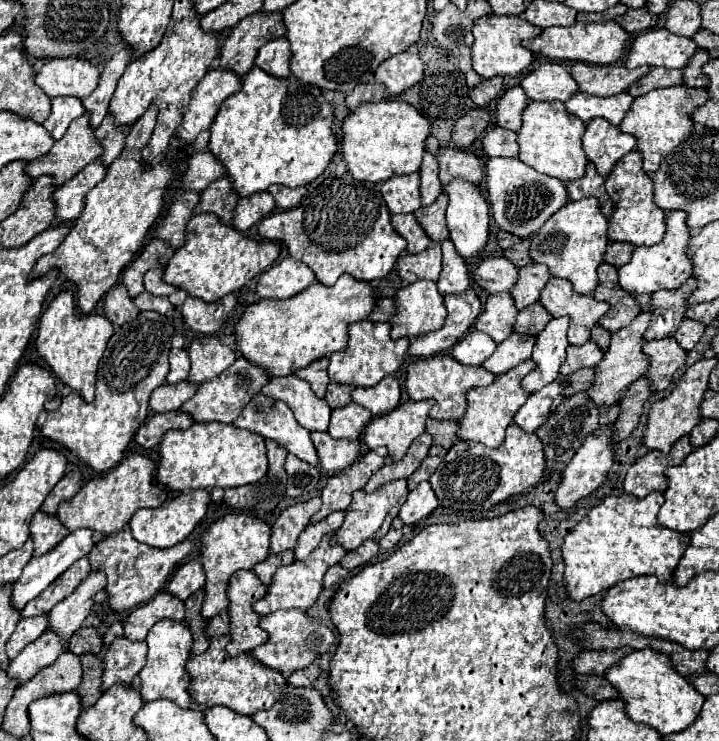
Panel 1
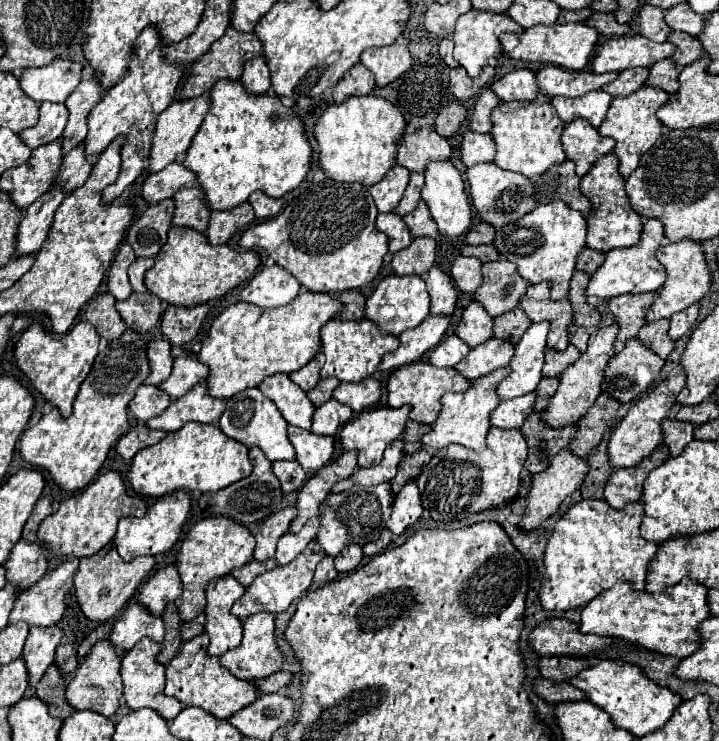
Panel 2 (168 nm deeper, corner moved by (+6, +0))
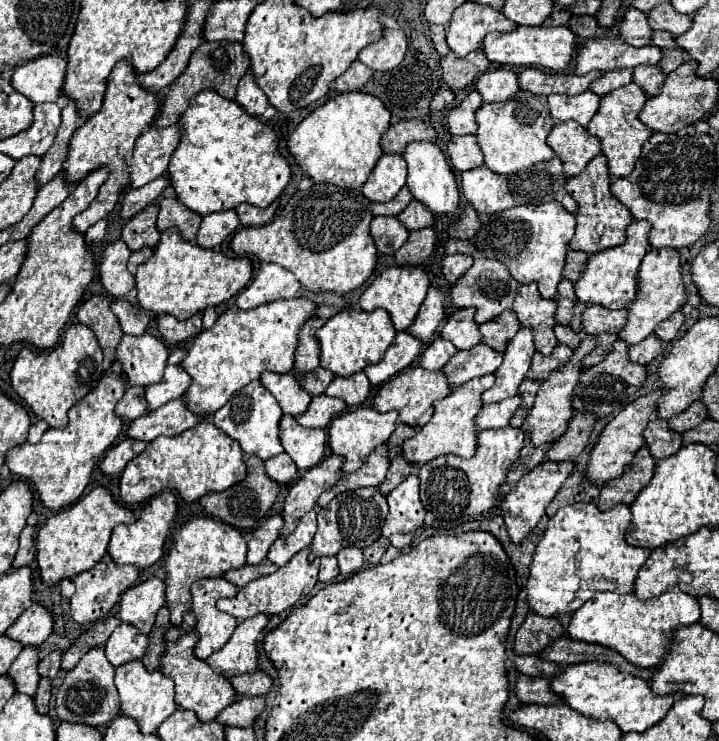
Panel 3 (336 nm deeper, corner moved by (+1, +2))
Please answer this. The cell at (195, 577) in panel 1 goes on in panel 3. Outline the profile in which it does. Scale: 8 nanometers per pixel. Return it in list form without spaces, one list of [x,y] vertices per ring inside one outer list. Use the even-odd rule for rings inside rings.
[[[150,577],[148,581],[130,587],[120,601],[120,617],[142,633],[150,633],[156,613],[166,605],[166,583],[160,577]]]

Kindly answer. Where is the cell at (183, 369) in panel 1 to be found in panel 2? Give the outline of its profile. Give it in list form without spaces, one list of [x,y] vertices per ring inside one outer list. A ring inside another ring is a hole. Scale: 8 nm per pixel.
[[[149,341],[147,343],[147,357],[149,357],[149,377],[145,379],[145,385],[159,385],[169,377],[173,357],[171,357],[171,345],[169,341]]]

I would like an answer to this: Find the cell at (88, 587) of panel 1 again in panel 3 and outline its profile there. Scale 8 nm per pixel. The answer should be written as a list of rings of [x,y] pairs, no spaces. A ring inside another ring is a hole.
[[[22,649],[18,659],[12,663],[8,669],[8,675],[14,679],[16,691],[34,695],[38,689],[40,673],[38,673],[38,663],[40,663],[40,649]]]

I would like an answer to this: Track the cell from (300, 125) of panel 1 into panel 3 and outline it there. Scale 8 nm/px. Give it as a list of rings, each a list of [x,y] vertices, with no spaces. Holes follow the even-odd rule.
[[[202,91],[180,117],[186,131],[168,167],[178,199],[200,215],[236,209],[240,203],[268,207],[292,179],[292,167],[280,153],[278,131],[260,117],[250,117],[234,99]]]

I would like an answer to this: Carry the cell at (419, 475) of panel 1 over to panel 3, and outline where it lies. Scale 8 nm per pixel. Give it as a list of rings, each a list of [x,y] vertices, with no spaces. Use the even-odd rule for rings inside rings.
[[[396,457],[396,459],[392,459],[388,477],[382,481],[380,491],[382,491],[384,495],[388,495],[388,493],[390,493],[394,487],[398,487],[400,481],[406,479],[406,475],[410,475],[412,471],[414,471],[414,463],[408,463],[404,457]]]

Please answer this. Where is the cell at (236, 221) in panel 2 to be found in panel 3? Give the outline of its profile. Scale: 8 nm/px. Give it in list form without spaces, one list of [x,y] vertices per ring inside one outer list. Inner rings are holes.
[[[236,211],[212,213],[210,217],[202,219],[200,231],[196,235],[196,243],[202,245],[204,249],[214,249],[226,237],[230,237],[238,227],[240,227],[240,221],[238,221],[238,213]]]

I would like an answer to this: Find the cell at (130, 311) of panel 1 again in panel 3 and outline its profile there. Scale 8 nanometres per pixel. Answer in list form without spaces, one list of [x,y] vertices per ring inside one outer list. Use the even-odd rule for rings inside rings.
[[[92,295],[76,313],[78,321],[96,333],[100,347],[118,347],[118,341],[124,337],[110,305],[110,297]]]

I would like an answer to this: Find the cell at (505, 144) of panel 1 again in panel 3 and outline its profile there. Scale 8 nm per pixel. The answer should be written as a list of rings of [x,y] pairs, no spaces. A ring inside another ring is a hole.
[[[474,135],[452,137],[448,145],[448,153],[450,153],[450,163],[456,171],[468,171],[484,165],[484,157],[478,149],[478,137]]]

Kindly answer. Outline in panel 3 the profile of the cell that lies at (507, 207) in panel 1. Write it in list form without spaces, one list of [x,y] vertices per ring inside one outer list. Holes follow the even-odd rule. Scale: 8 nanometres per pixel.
[[[484,165],[462,173],[462,193],[478,213],[494,215],[516,205],[508,177],[492,173]]]

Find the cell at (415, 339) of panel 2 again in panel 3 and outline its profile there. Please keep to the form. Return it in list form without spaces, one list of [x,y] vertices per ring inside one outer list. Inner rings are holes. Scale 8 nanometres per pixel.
[[[400,331],[394,339],[394,343],[388,347],[384,359],[376,365],[368,365],[364,371],[370,379],[372,385],[380,385],[384,381],[388,381],[390,377],[394,377],[396,373],[400,373],[402,369],[406,369],[408,365],[412,365],[418,357],[418,353],[422,351],[426,343],[422,343],[422,339],[412,337],[406,331]]]

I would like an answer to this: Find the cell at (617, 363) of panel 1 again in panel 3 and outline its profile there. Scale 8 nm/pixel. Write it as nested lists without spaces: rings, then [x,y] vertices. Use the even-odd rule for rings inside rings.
[[[584,337],[582,343],[580,343],[580,347],[574,351],[572,361],[568,361],[560,371],[552,373],[542,383],[542,387],[538,391],[538,397],[534,401],[534,407],[530,409],[530,413],[526,415],[526,423],[522,425],[524,431],[532,433],[534,445],[540,447],[546,441],[556,441],[566,431],[566,425],[568,425],[570,417],[574,415],[574,407],[572,407],[572,403],[574,403],[574,385],[578,385],[578,375],[584,373],[584,369],[582,369],[582,357],[586,353],[590,353],[590,349],[594,349],[594,345],[596,345],[594,337]]]

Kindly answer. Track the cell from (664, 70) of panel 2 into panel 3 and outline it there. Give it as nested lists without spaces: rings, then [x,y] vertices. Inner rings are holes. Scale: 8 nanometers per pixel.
[[[638,65],[634,69],[634,83],[640,85],[650,97],[662,91],[664,81],[666,81],[666,73],[662,73],[658,65]]]

